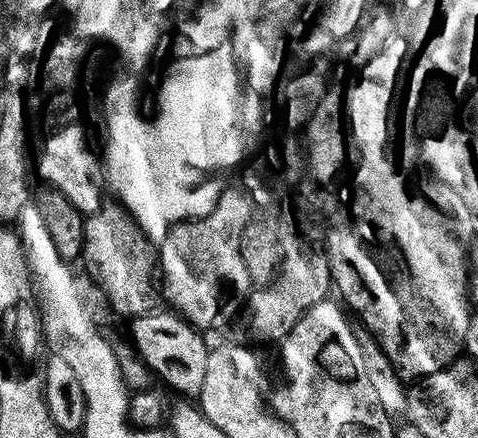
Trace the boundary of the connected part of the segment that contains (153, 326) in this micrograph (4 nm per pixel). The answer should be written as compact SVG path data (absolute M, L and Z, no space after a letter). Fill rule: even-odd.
M156 309L148 315L137 315L130 320L134 350L142 359L148 372L163 383L168 383L179 397L197 397L205 381L205 361L209 350L204 332L189 325L170 309Z

